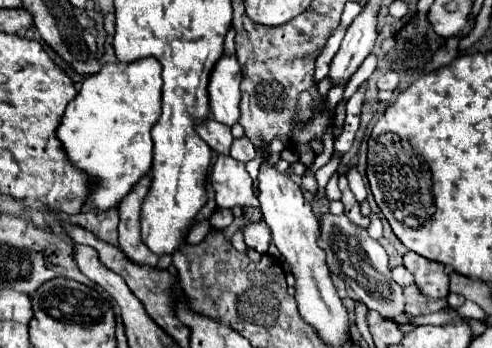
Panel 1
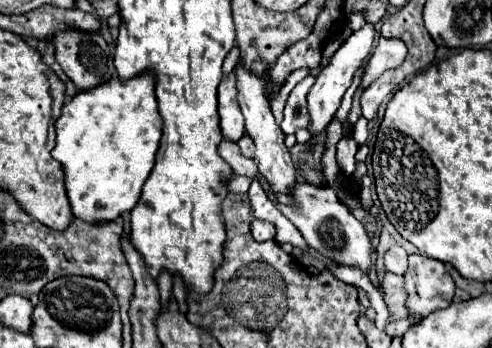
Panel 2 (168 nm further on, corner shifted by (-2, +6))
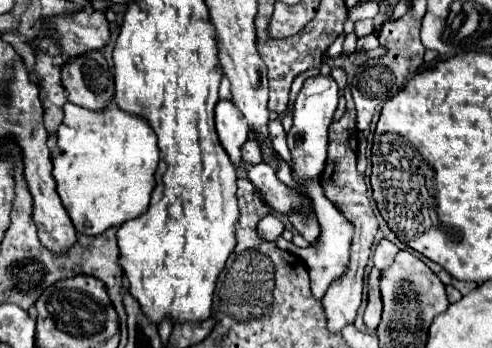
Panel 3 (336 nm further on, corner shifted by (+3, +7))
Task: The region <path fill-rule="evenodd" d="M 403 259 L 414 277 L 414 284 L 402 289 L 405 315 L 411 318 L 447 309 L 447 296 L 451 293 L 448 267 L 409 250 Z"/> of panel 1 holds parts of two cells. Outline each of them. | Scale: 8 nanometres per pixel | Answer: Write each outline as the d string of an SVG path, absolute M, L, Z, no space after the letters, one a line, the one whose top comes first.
M409 250L403 259L403 265L412 273L414 284L423 296L430 299L442 299L447 298L451 293L447 266L425 259Z
M415 284L402 289L404 299L404 311L408 318L424 314L437 313L447 309L447 298L430 299L422 295Z

